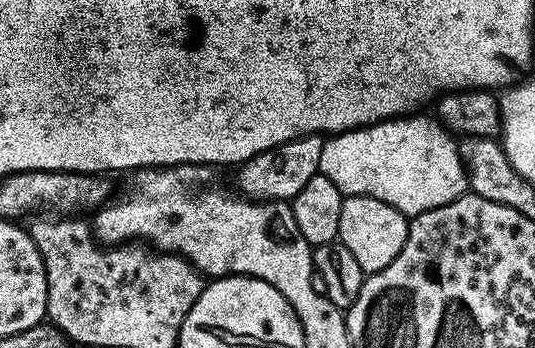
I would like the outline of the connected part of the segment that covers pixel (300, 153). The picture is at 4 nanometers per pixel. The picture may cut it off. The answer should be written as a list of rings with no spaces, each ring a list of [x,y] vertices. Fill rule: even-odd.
[[[321,135],[300,137],[255,155],[250,161],[243,162],[236,170],[236,192],[254,201],[292,202],[293,197],[299,195],[299,191],[303,191],[306,183],[318,173],[319,155],[323,155],[325,143],[326,138]]]

